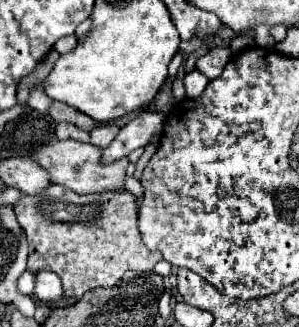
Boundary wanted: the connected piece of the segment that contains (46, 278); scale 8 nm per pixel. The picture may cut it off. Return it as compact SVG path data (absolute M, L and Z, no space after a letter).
M51 271L37 273L37 285L35 285L35 297L39 301L57 301L63 297L63 285L59 277Z

